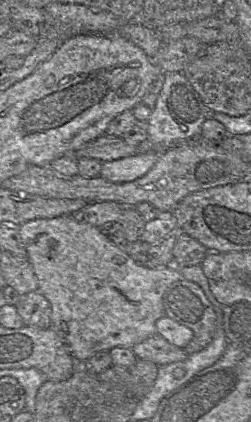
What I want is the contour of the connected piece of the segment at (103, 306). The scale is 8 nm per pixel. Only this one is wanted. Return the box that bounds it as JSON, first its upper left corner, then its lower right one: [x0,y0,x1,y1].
[17,215,183,367]

